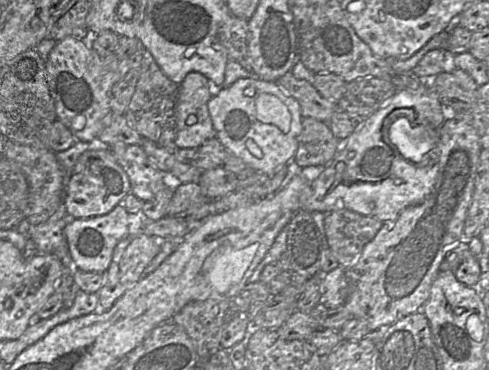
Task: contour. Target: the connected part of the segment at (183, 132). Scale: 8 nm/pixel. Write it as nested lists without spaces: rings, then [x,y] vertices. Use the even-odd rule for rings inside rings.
[[[189,72],[179,85],[175,135],[175,146],[179,149],[197,149],[208,139],[216,137],[208,111],[208,101],[213,96],[208,81],[209,80],[199,72]]]

